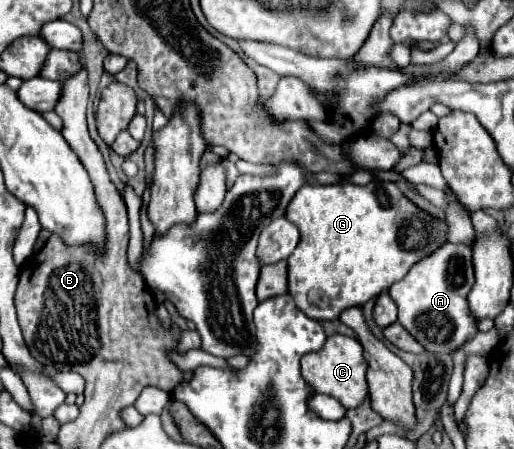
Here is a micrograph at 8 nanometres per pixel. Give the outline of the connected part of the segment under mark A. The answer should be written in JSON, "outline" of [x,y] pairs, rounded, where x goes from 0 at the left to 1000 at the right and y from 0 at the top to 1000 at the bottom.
{"outline":[[[868,539],[833,575],[809,584],[798,606],[767,628],[755,646],[774,682],[774,717],[844,788],[875,788],[930,739],[930,726],[911,690],[907,659],[922,637],[918,557],[903,543]]]}

